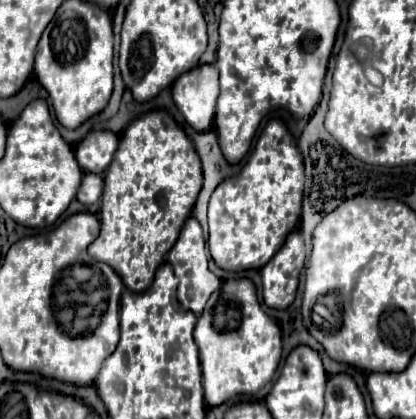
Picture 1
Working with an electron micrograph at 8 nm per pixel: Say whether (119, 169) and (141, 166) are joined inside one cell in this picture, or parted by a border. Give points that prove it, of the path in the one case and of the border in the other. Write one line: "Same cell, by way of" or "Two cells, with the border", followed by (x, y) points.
Same cell, by way of (128, 171)

